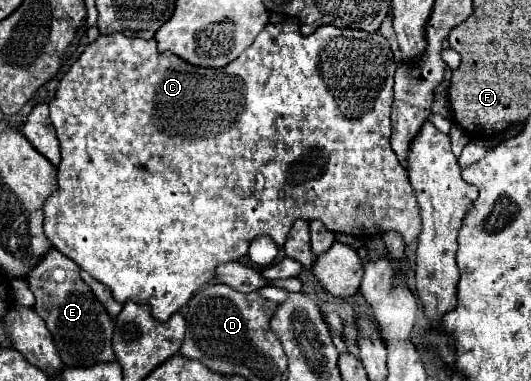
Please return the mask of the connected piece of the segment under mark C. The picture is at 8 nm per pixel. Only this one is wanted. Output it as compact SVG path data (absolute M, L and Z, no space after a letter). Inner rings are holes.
M294 19L282 23L268 23L256 41L234 63L222 69L192 67L170 53L158 53L154 39L126 37L122 33L100 35L90 43L84 53L72 63L62 77L56 95L50 99L50 119L60 139L62 161L58 165L58 189L44 203L44 233L52 245L70 257L80 269L88 271L94 279L110 287L118 303L136 301L150 305L152 315L158 321L166 321L172 313L188 303L192 293L210 283L216 273L216 265L238 261L248 253L252 239L268 235L278 247L284 245L286 235L296 219L322 221L332 233L350 233L362 239L376 237L388 229L404 235L406 243L412 243L420 235L420 213L416 195L398 163L396 153L390 147L390 105L394 97L394 71L396 61L388 41L380 33L366 33L356 29L336 29L330 25L318 27L312 35L304 37L298 31Z

